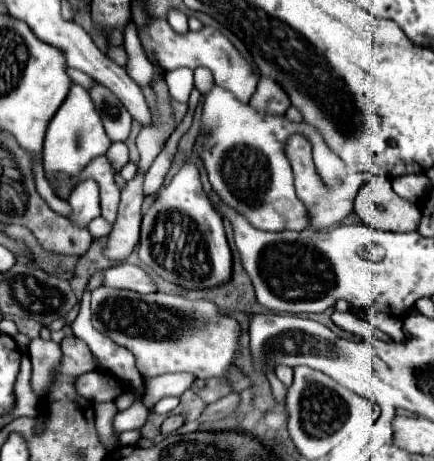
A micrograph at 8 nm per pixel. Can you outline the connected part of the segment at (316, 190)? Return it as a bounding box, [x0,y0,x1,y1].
[285,133,357,229]

